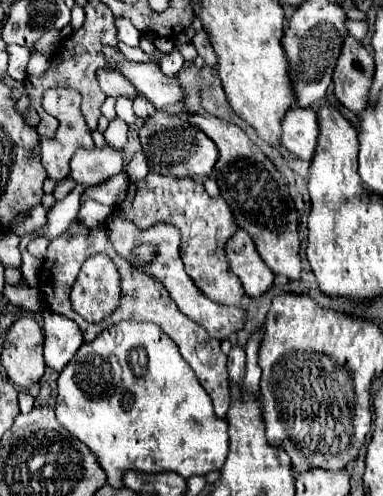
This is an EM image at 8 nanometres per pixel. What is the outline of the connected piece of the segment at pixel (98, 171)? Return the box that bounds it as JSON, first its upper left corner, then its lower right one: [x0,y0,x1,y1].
[71,148,117,188]

